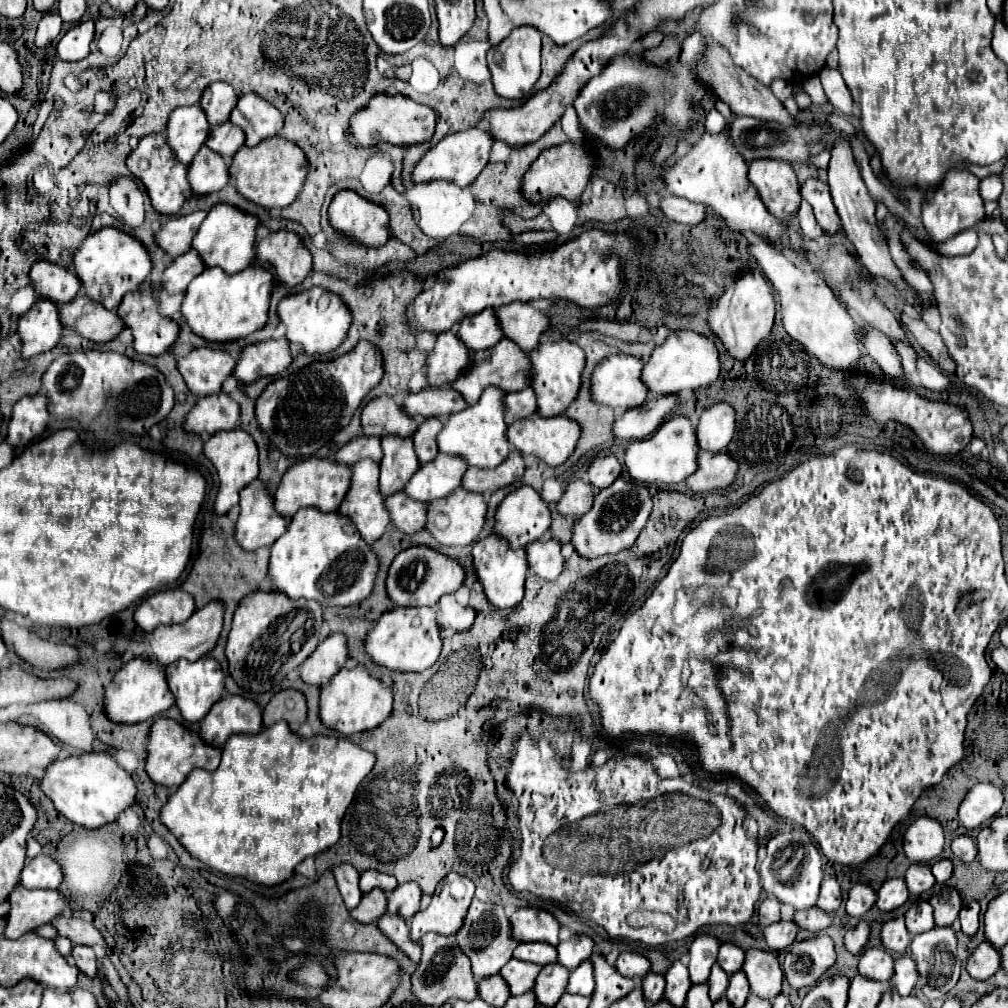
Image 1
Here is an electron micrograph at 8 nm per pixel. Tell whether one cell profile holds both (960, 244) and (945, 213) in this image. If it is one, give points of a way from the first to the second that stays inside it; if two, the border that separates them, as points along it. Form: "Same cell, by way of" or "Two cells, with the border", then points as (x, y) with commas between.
Two cells, with the border (927, 238), (931, 238), (935, 243), (941, 244), (955, 237), (961, 231), (975, 228)

